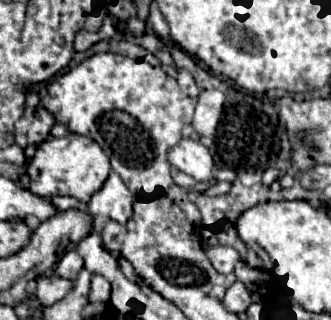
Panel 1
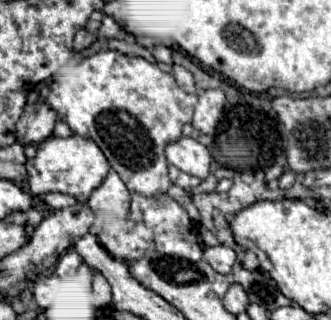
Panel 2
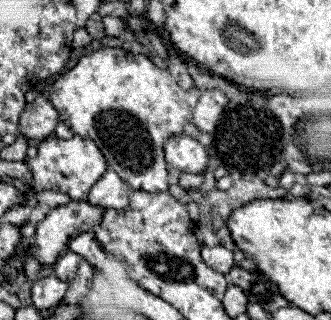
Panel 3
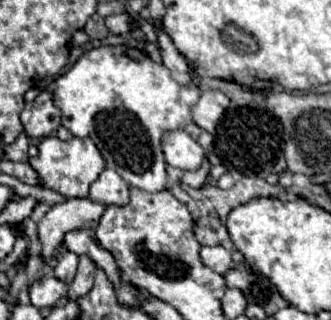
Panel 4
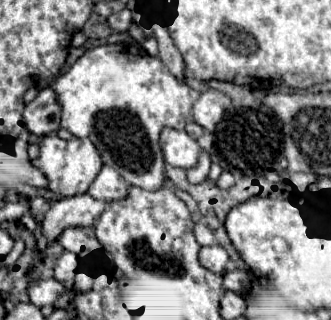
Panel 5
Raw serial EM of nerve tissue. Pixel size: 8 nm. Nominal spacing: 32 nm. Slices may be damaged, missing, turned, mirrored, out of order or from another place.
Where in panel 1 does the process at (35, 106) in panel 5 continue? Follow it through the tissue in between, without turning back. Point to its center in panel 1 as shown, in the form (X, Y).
(34, 128)

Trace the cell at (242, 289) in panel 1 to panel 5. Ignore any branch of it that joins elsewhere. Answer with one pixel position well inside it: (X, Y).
(233, 306)

